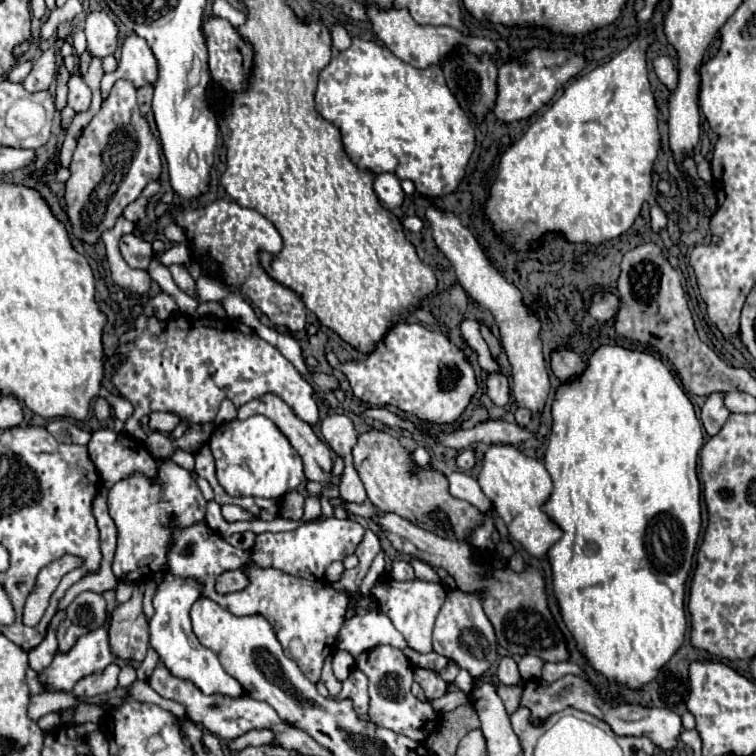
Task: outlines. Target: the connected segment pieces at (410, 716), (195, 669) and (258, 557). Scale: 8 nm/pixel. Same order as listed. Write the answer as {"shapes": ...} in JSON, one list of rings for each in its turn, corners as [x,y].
{"shapes":[[[[378,645],[370,651],[364,651],[356,659],[356,665],[370,679],[370,711],[368,711],[370,721],[376,723],[378,727],[386,727],[390,731],[396,731],[420,743],[428,739],[428,735],[438,725],[440,715],[438,711],[432,709],[428,701],[420,701],[410,693],[410,685],[414,679],[412,679],[412,665],[408,657],[396,647]]],[[[170,575],[160,581],[156,597],[154,597],[154,617],[150,623],[150,645],[160,655],[160,661],[168,667],[172,675],[178,679],[188,679],[194,683],[204,695],[228,695],[232,699],[240,697],[242,685],[230,677],[218,661],[218,655],[206,647],[202,647],[192,633],[190,625],[190,607],[200,599],[200,583],[194,579],[174,579]]],[[[330,517],[322,523],[302,523],[294,531],[284,533],[260,533],[256,535],[250,561],[256,567],[274,567],[294,577],[302,579],[322,579],[326,567],[332,561],[342,561],[352,555],[356,545],[364,537],[364,527],[352,519],[336,519]]]]}

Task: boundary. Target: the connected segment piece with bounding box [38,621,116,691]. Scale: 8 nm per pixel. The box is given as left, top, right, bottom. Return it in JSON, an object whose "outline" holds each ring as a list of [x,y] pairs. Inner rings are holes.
{"outline":[[[108,621],[104,627],[96,631],[88,631],[82,635],[72,651],[56,653],[52,665],[38,675],[40,683],[48,687],[48,691],[72,691],[74,683],[84,675],[102,671],[106,665],[116,661],[108,643]]]}

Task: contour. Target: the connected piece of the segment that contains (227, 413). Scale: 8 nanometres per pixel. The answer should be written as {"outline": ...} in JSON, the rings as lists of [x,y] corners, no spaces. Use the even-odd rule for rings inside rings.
{"outline":[[[222,401],[222,405],[220,405],[220,411],[218,411],[218,415],[216,415],[216,419],[214,419],[214,423],[216,425],[220,425],[220,423],[226,423],[226,421],[232,421],[236,417],[236,407],[232,405],[232,401]]]}

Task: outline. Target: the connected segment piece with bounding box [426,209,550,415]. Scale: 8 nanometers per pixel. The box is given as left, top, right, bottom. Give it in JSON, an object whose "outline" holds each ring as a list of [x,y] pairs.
{"outline":[[[438,209],[426,211],[426,221],[432,223],[434,241],[438,249],[450,259],[450,263],[456,269],[456,277],[464,291],[484,309],[488,309],[494,315],[494,321],[500,329],[500,341],[508,355],[510,367],[512,367],[512,397],[518,407],[530,409],[532,415],[540,415],[544,411],[546,397],[550,393],[550,379],[546,371],[546,363],[542,357],[540,347],[540,319],[536,319],[536,313],[530,307],[524,307],[524,299],[520,295],[520,289],[504,279],[500,271],[492,267],[488,257],[484,255],[482,247],[478,245],[476,237],[460,223],[460,219],[452,213],[442,213]]]}

